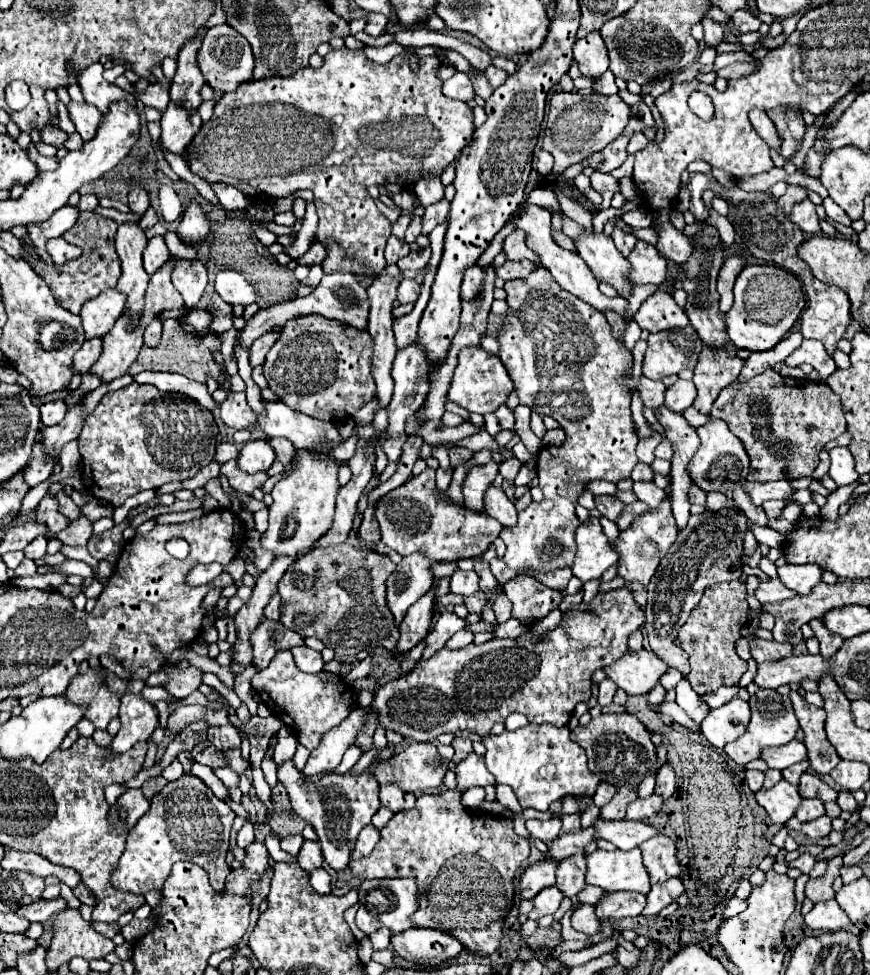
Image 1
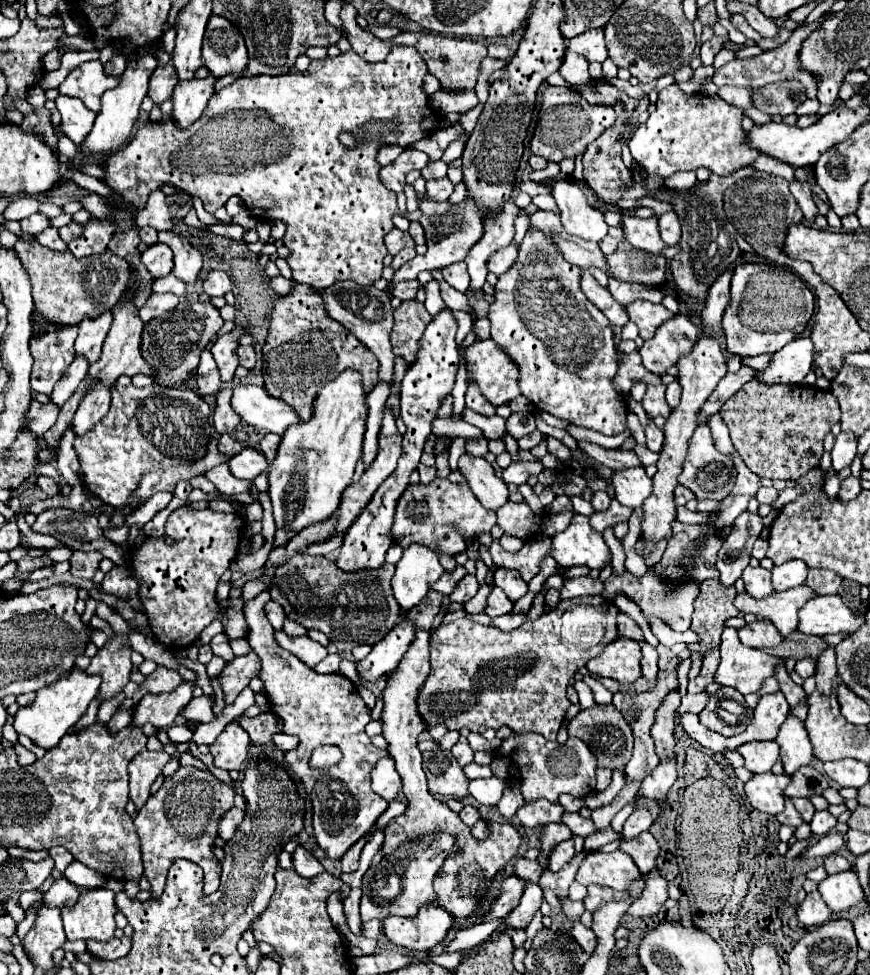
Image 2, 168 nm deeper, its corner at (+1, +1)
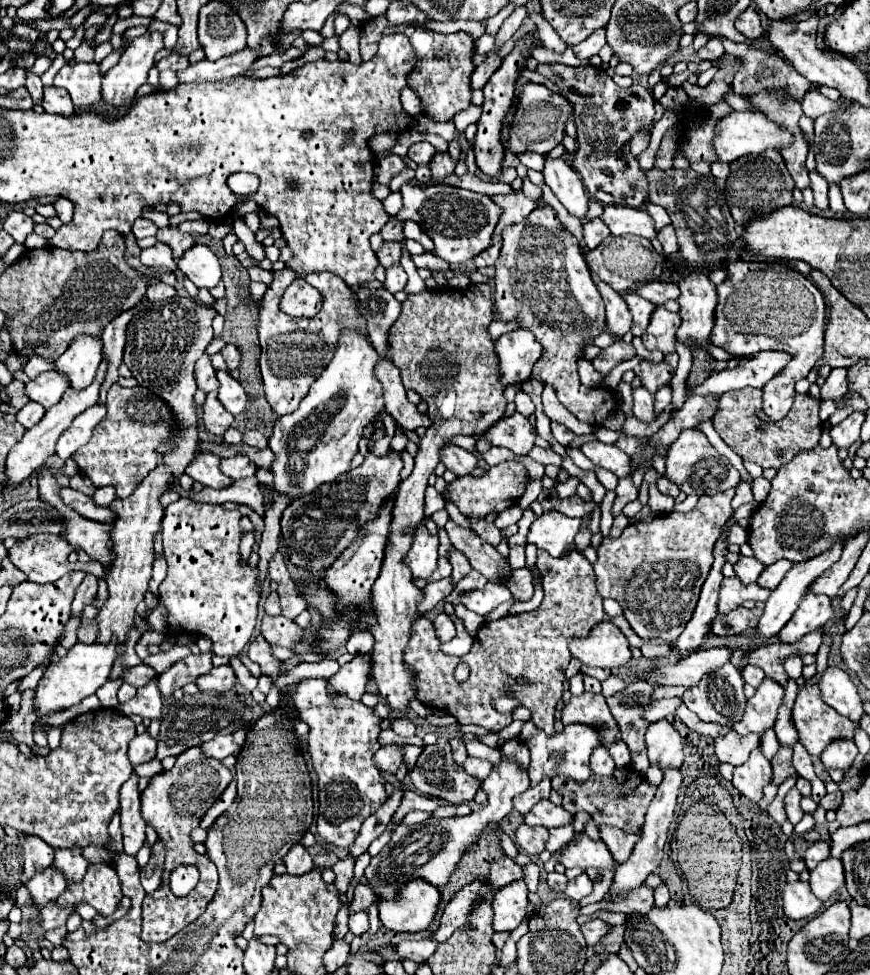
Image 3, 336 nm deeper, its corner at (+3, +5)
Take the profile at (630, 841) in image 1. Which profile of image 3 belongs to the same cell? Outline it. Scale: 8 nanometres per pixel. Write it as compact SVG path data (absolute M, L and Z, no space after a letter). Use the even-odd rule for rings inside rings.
M549 799L539 801L529 813L523 815L523 823L529 827L561 827L569 825L573 815L567 813L563 807L553 805Z

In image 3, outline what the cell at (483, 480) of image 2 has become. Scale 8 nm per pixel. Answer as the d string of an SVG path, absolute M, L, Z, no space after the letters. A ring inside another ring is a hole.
M449 443L443 445L439 457L441 457L441 463L459 477L467 475L473 467L477 467L477 457L471 451L465 451L457 445L449 445Z

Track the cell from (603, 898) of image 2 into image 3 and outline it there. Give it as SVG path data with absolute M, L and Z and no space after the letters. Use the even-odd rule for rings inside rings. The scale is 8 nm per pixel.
M583 873L583 875L579 875L577 879L573 879L573 881L567 881L567 887L563 889L563 893L565 893L565 897L569 897L569 899L573 899L573 901L581 901L585 895L589 895L593 891L593 883L591 883L591 879Z

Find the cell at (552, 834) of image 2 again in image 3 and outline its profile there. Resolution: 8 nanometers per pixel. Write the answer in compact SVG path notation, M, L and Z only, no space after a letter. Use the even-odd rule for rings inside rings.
M521 825L515 831L517 845L527 853L527 855L539 855L545 849L545 841L549 837L549 831L545 827L529 827Z

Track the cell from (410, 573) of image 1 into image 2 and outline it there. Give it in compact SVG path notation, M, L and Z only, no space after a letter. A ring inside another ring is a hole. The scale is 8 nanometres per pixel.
M411 545L403 551L397 571L391 581L393 595L403 611L413 609L417 603L427 597L431 585L443 575L437 555L425 545Z

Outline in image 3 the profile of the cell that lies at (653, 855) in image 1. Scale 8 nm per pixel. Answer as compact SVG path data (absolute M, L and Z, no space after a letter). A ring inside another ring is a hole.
M609 825L599 827L599 837L607 845L607 849L613 853L613 859L617 863L627 861L635 843L639 841L639 833L631 835L631 833L625 833L625 831L621 831L617 827L609 827Z

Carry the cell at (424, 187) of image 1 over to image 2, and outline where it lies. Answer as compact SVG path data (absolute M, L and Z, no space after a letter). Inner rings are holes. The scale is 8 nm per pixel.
M431 161L423 171L421 171L421 177L425 181L431 181L431 179L439 179L439 177L447 177L447 165L443 161Z

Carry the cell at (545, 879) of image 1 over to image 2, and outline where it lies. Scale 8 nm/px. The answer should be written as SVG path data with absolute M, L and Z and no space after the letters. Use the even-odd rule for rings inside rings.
M511 875L503 881L503 887L501 887L501 893L497 897L497 901L493 903L493 909L489 911L489 917L487 919L493 919L493 917L505 917L507 913L511 913L511 909L515 909L515 905L519 905L519 897L523 895L523 885L527 881L519 881L519 877Z

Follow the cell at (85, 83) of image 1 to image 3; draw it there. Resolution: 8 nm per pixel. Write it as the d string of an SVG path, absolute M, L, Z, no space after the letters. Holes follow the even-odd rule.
M67 63L53 81L69 91L75 107L93 107L101 99L101 75L97 63Z

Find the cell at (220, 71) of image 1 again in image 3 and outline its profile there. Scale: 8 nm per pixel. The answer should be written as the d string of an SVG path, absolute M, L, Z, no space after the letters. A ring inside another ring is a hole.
M209 1L199 11L199 43L205 57L217 61L247 47L247 33L241 17L223 1Z

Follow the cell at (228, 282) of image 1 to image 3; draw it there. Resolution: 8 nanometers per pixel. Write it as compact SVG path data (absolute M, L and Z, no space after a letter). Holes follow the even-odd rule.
M193 245L179 259L177 267L197 285L211 289L221 281L221 267L215 253L207 245Z

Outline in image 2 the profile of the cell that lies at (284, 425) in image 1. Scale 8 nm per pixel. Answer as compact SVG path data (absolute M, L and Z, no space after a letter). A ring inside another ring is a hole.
M257 385L235 387L231 405L245 423L275 435L283 435L291 425L301 423L291 405L277 401L277 397L271 397L263 387Z

